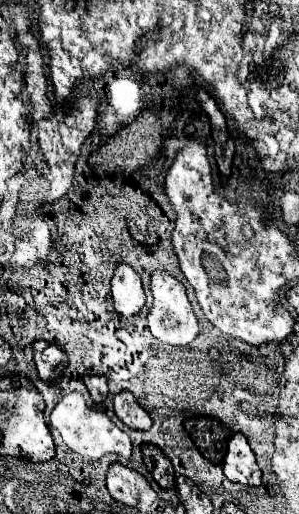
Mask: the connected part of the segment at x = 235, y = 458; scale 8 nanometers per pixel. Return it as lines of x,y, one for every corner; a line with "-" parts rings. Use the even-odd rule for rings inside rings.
237,433
229,441
227,455
223,459
223,471
229,481
241,485
261,485
261,469
247,443
247,437

